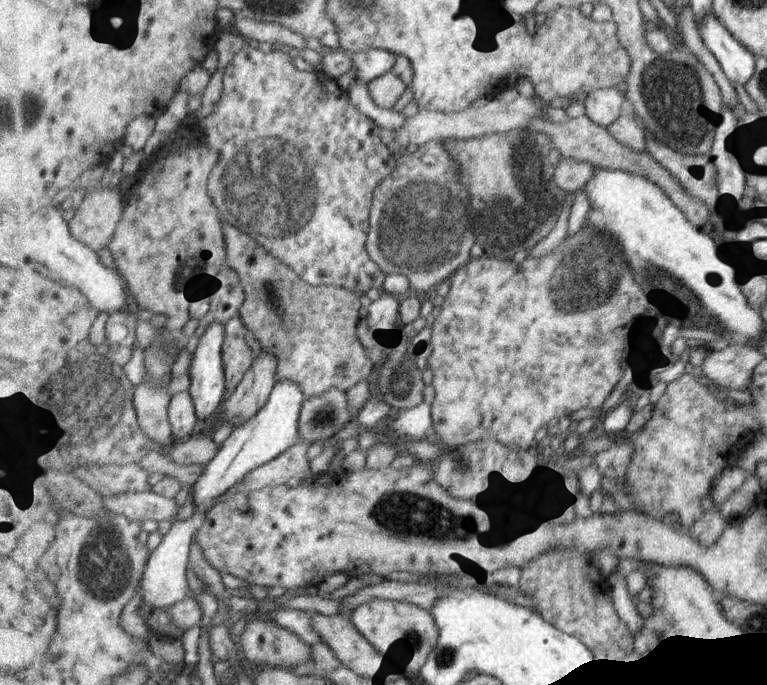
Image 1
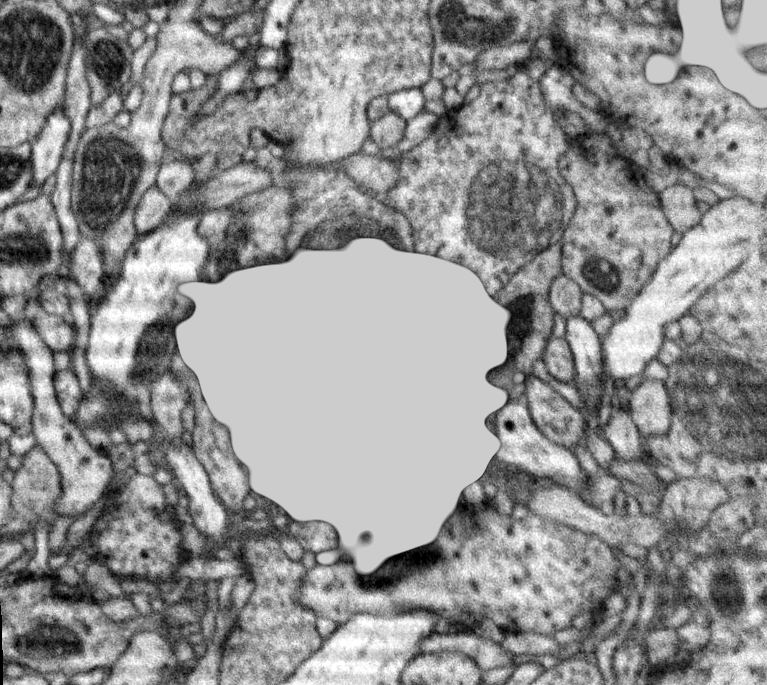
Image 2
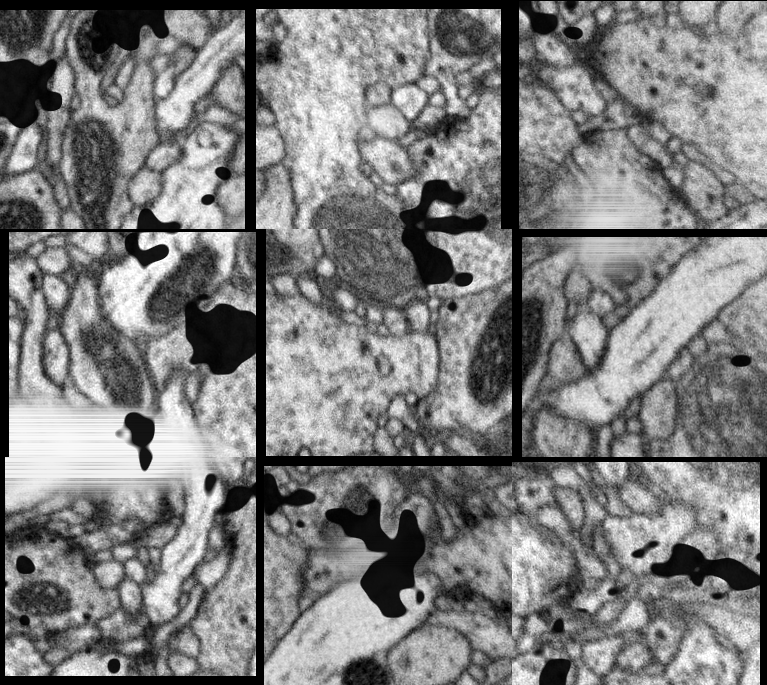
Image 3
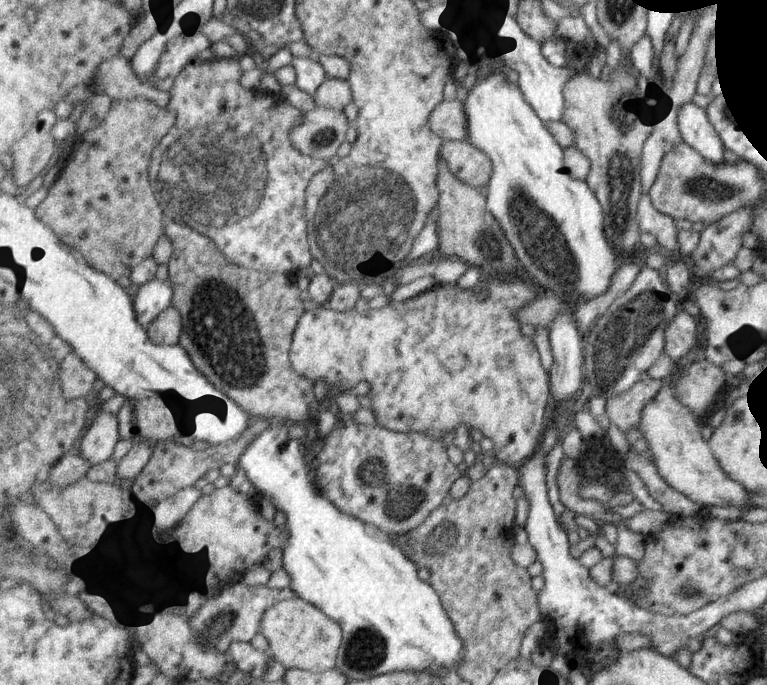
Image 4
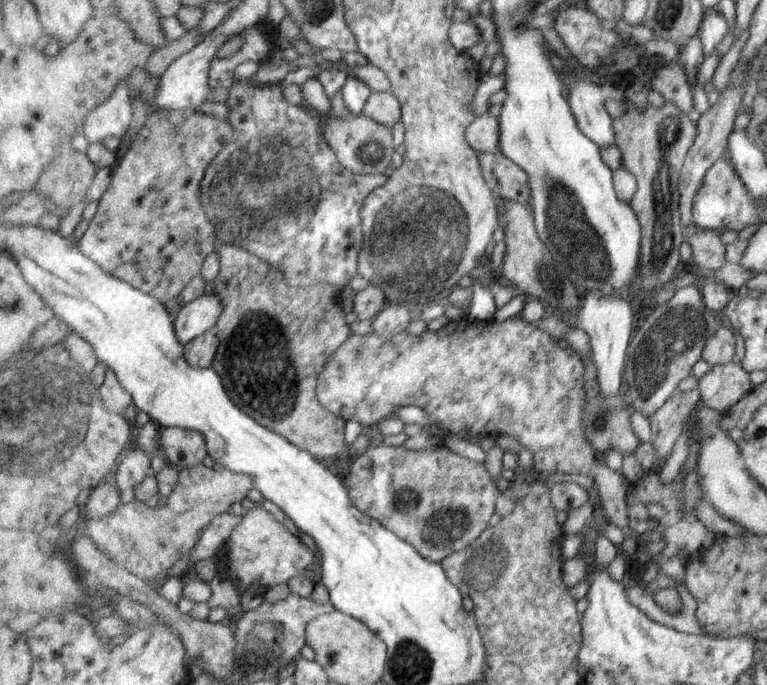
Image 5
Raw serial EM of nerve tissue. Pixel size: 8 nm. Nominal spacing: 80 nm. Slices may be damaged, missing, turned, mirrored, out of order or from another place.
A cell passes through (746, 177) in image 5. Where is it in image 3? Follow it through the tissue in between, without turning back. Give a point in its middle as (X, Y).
(23, 159)

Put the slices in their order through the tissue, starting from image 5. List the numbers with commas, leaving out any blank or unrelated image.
5, 4, 3, 2, 1

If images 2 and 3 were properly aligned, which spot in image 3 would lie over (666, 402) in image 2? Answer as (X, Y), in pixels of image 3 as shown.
(677, 412)

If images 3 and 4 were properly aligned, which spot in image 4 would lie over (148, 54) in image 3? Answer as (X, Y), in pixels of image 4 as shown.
(562, 21)

